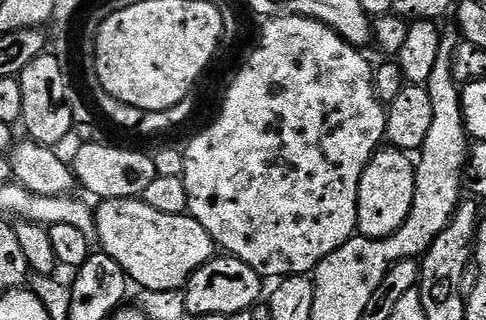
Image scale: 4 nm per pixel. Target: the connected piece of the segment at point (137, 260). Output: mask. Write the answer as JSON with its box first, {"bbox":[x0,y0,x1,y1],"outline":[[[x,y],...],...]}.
{"bbox":[96,199,215,291],"outline":[[[144,199],[103,200],[96,205],[100,247],[125,271],[128,279],[147,291],[184,289],[193,273],[214,259],[215,241],[211,233],[192,216],[163,214],[151,210]]]}

